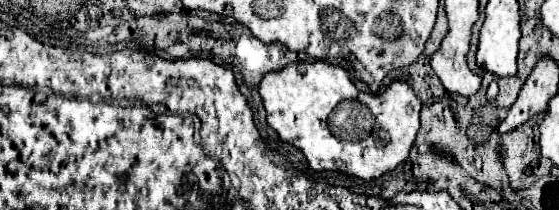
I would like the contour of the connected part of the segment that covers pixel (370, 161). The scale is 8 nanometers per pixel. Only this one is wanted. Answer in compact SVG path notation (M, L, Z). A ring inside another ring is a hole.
M324 61L292 63L278 73L268 73L258 91L264 101L268 125L278 133L280 141L298 147L314 171L344 171L364 181L376 179L406 161L420 129L418 115L422 103L408 83L395 80L382 93L360 92L358 95L348 71ZM344 99L364 101L364 105L372 109L374 129L365 139L340 141L330 133L326 125L328 115Z

